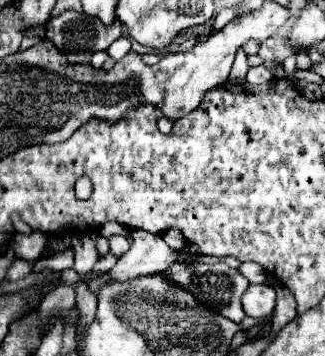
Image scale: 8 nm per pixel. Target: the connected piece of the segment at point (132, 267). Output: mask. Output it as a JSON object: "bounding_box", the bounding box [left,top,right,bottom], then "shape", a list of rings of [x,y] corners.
{"bounding_box":[89,229,199,292],"shape":[[[131,229],[129,236],[131,236],[131,248],[119,258],[119,262],[115,264],[115,268],[105,274],[103,278],[95,278],[89,288],[95,292],[97,290],[97,284],[99,282],[105,282],[105,280],[133,280],[133,278],[139,278],[139,276],[147,276],[147,274],[155,274],[155,272],[163,272],[167,268],[171,268],[173,264],[195,264],[197,262],[197,256],[199,256],[199,248],[195,244],[185,244],[181,250],[173,250],[169,248],[165,243],[165,240],[157,234],[151,234],[149,232],[141,232],[144,230]]]}

